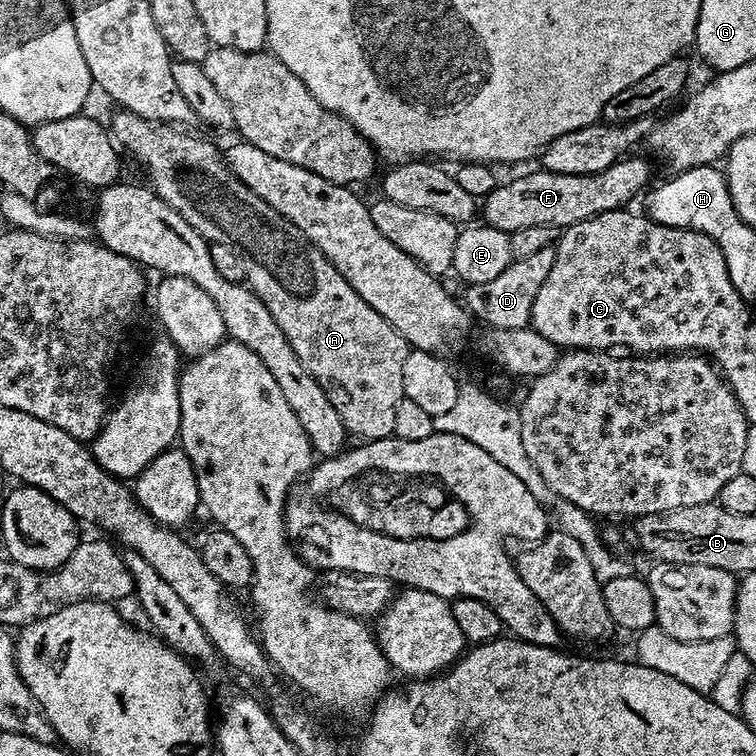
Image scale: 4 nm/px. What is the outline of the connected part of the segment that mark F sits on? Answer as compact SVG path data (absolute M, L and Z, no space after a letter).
M632 159L620 160L598 174L554 174L537 170L505 184L503 181L490 195L483 197L483 223L507 233L522 230L525 226L554 226L563 230L586 218L631 205L628 203L640 191L645 191L644 183L648 180L647 162Z

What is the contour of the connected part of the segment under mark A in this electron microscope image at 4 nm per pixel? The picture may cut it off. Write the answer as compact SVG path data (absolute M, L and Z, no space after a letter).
M116 110L110 123L113 141L125 153L128 151L136 155L137 162L152 179L150 187L153 192L174 206L174 210L178 210L178 214L182 214L182 218L186 218L186 222L190 222L190 226L194 226L194 230L198 230L205 240L212 244L234 246L234 250L238 250L242 266L246 266L244 280L248 287L266 306L266 310L270 310L274 322L278 322L302 366L306 366L318 386L322 386L326 398L330 398L334 410L338 410L345 429L351 435L353 432L360 436L356 438L364 442L392 435L398 402L405 399L402 366L410 351L408 341L397 328L386 322L386 318L382 318L382 314L378 314L378 310L366 306L366 302L358 298L354 286L350 286L350 282L346 282L346 278L334 270L330 258L326 258L326 254L322 254L314 242L307 240L298 226L282 218L282 214L278 214L270 202L262 202L262 198L258 198L258 194L254 194L246 182L242 182L228 169L221 149L216 149L206 137L195 136L188 131L192 130L174 124L159 124L156 120L147 120L123 110Z

